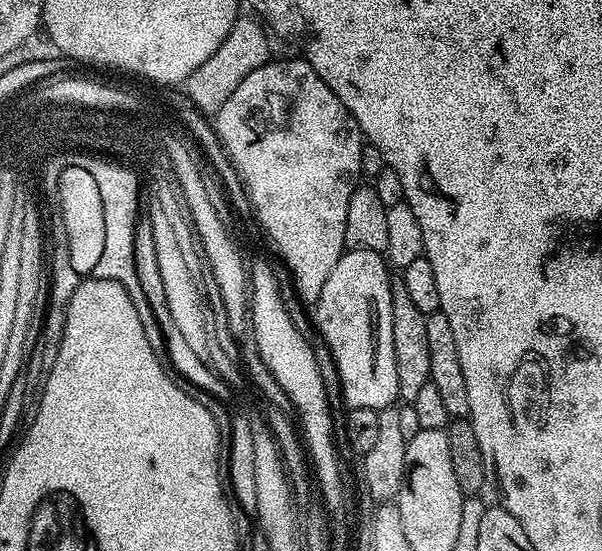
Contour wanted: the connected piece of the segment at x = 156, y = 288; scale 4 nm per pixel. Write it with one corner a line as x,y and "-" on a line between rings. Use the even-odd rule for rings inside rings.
146,213
140,215
140,220
138,218
135,220
134,230
130,235
130,267
138,277
138,285
142,289
142,294
146,296
150,309
154,309
154,317
162,329
164,340
168,346
172,368
174,368
178,375
186,377
186,381
194,381
194,385
206,389
206,393
210,393
216,399
231,400
233,388
221,380
219,376
213,374
207,363
198,361
197,355
189,348
185,338
182,337
177,326
174,325
169,306
166,303
165,286
162,285
161,270
158,269
157,254
154,253
154,236
151,229
150,217

